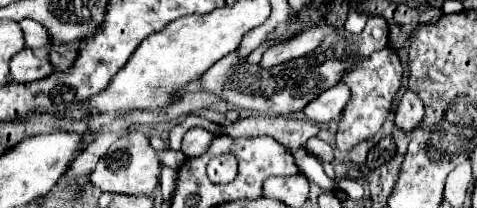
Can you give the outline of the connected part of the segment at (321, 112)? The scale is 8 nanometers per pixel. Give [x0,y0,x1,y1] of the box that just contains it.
[304,81,350,123]

